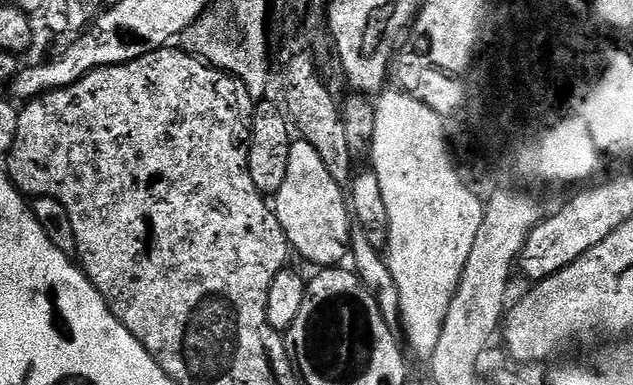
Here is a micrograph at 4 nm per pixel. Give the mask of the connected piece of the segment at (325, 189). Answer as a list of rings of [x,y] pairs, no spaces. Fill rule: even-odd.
[[[304,141],[291,142],[288,177],[284,177],[284,185],[280,185],[277,195],[273,196],[272,210],[296,255],[315,263],[315,268],[330,269],[347,258],[352,222],[348,199],[312,145]]]

